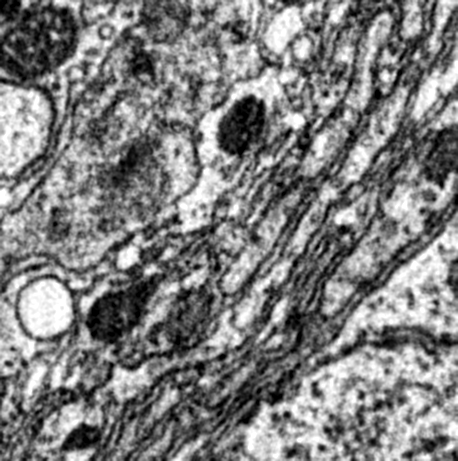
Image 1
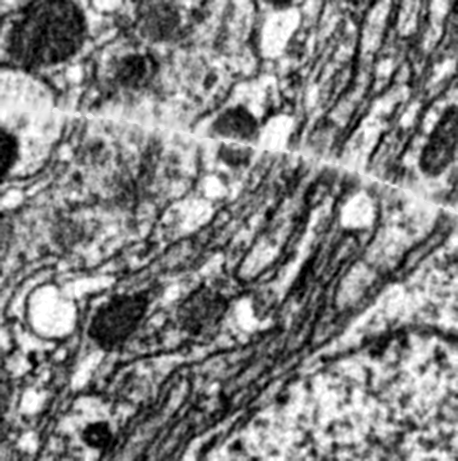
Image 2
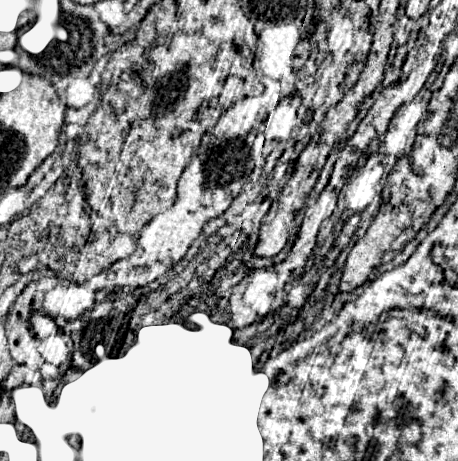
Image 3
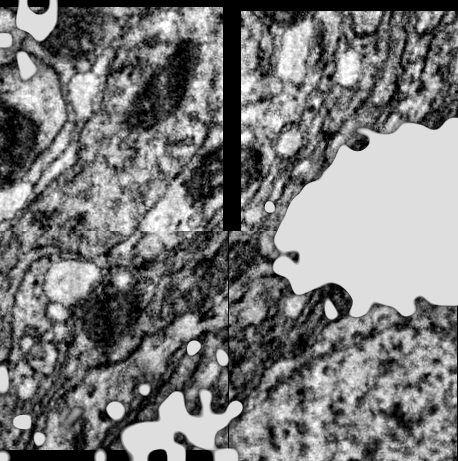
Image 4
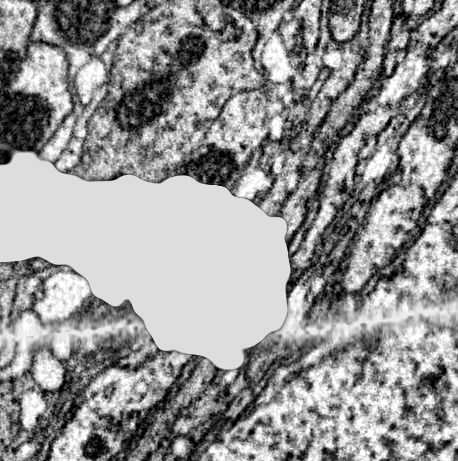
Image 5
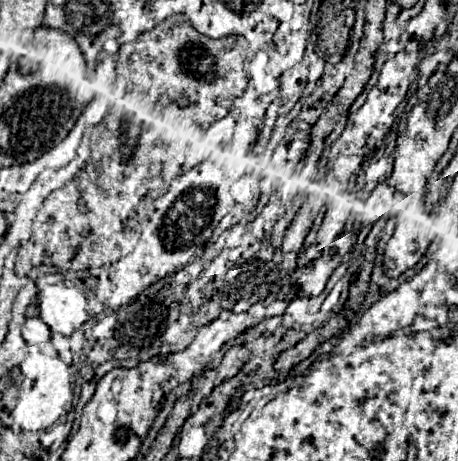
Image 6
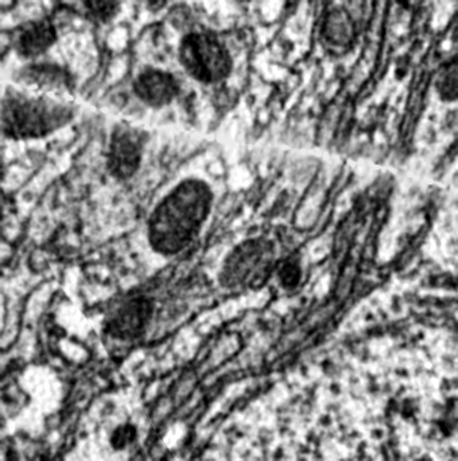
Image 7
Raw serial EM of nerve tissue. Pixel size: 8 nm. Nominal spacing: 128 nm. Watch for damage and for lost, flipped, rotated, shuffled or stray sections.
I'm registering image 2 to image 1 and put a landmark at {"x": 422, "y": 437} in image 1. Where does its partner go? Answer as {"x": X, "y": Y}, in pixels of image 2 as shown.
{"x": 428, "y": 439}

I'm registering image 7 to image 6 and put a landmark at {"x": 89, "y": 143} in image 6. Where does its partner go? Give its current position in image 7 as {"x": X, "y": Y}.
{"x": 92, "y": 126}

